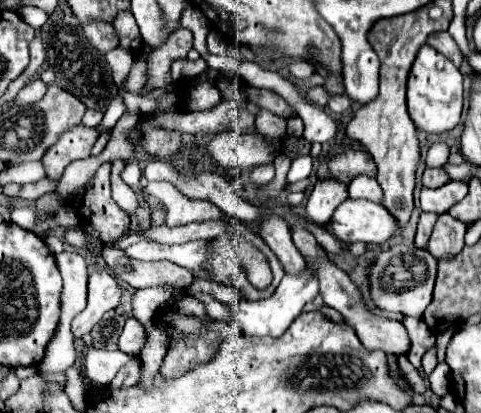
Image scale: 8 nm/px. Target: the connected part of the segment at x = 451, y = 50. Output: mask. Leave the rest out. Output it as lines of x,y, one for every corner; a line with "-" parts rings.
447,31
429,35
427,45
429,45
429,47
433,47
433,49
437,49
437,51
439,51
441,55
445,55
449,61
453,61
453,65
457,65
457,67
461,65
463,55
461,55
461,51
459,51
457,43
453,41
453,37
451,37

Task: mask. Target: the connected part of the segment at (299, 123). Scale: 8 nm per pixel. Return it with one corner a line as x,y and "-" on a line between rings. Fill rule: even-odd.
292,117
287,120
287,135
300,138
303,135
304,124
300,117

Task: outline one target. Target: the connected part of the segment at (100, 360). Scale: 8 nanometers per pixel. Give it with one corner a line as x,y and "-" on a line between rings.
89,347
85,355
85,375
93,383
107,385
127,361
131,361
131,357
123,351
107,351
107,349

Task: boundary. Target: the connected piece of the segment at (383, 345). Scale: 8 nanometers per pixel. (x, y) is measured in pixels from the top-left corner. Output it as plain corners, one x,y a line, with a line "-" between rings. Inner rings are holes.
303,219
295,221
295,225
291,225
291,237
293,237
293,243
297,245
297,249
301,251
301,255
305,257
315,257
317,259
317,265
319,265
319,271
317,271
317,277
319,277
319,283
321,283
321,297
323,297
324,304
337,309
345,321
355,329
359,341
363,343
365,349
369,351
375,351
375,349
381,349
385,353
393,353
393,355
401,355
401,353
409,353
409,347
411,347
411,341
409,341
409,335
407,335
407,329
403,323
395,321
395,319
389,319
389,317
383,317
383,315
373,315
363,299
361,299
361,293
359,289
351,283
351,279
347,277
347,273
343,273
339,267
335,267
327,253
323,251
323,247
317,243
317,239
309,233
309,229
303,225

